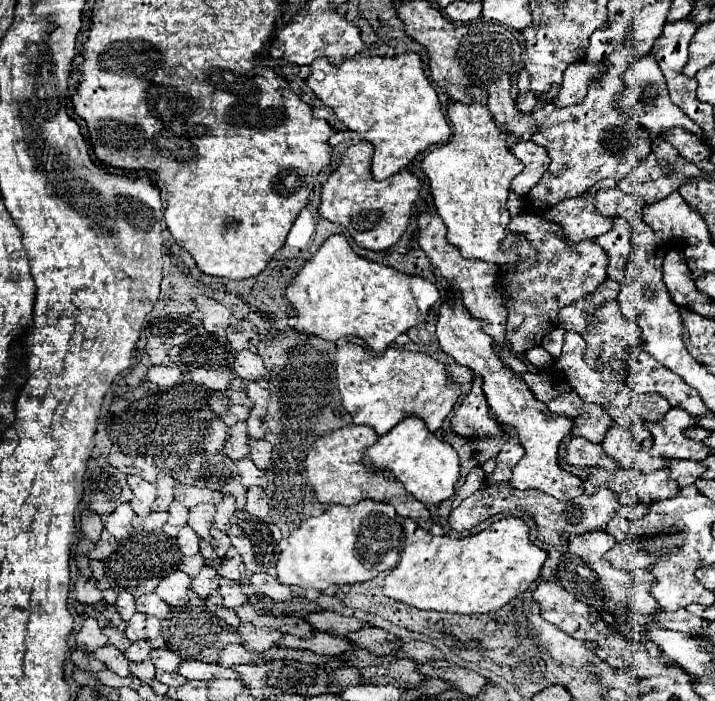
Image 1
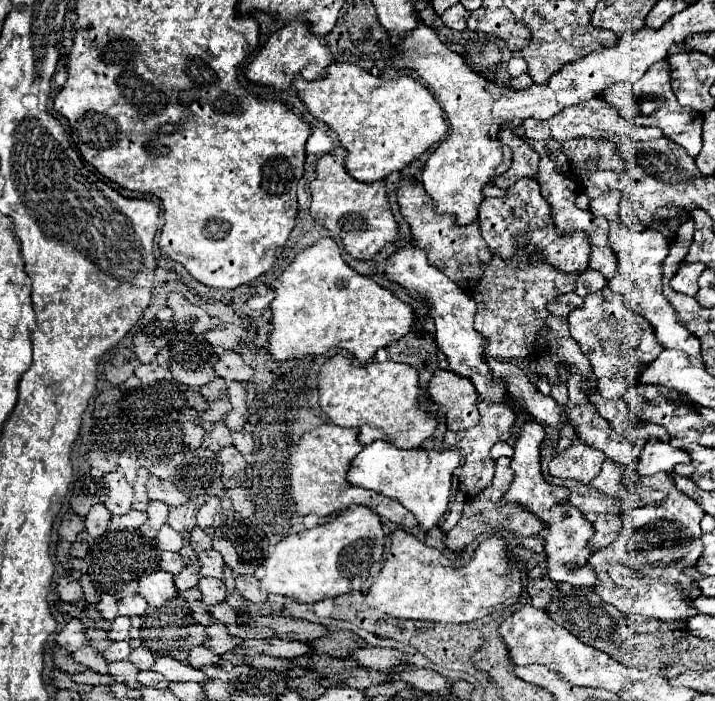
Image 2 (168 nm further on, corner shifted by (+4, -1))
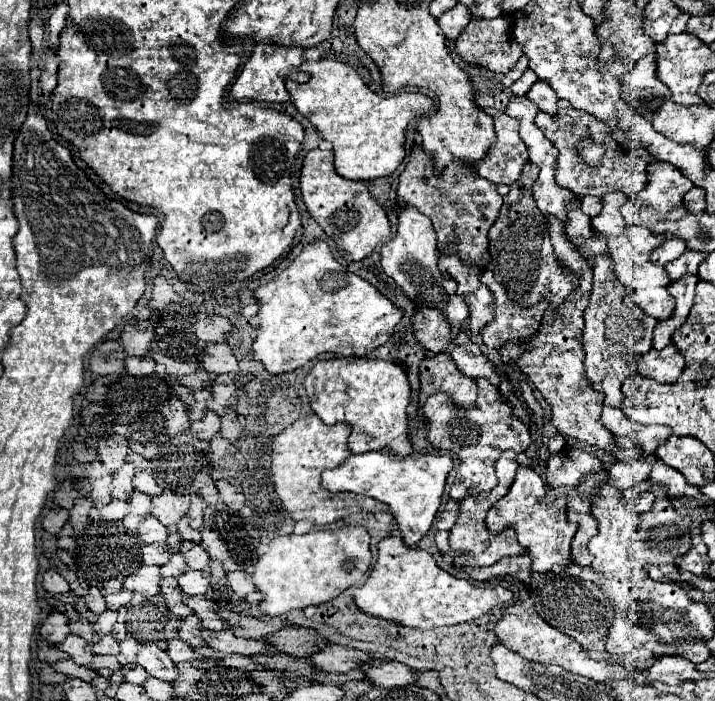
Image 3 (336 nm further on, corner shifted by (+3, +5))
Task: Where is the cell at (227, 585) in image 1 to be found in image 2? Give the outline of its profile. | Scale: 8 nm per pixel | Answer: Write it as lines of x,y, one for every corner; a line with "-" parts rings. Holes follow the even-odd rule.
202,577
198,581
198,589
202,593
202,601
206,605
216,605
220,601
226,599
226,587
222,583
222,579
214,579
214,577

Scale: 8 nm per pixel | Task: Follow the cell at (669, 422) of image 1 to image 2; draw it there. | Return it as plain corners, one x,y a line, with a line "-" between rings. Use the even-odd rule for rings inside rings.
650,439
644,445
644,449
640,451
638,465
628,467
624,471
624,477
630,477
630,469
638,471
638,475
642,475
642,477
648,477
648,475
654,475
660,471
672,471
674,465
678,465
678,463
690,463
690,457
686,451
676,449
668,443
660,443
656,439

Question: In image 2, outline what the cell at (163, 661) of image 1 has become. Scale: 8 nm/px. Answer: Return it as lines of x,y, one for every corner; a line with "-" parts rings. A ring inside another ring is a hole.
136,647
132,649
132,655
128,657
128,661
136,667
136,669
150,669
154,663
154,655
146,649
146,647

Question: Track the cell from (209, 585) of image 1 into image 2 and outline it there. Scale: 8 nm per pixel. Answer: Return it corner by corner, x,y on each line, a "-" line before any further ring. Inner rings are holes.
186,565
186,567
174,577
174,583
176,583
176,589
182,591
182,589
196,587
196,585
198,585
198,579
200,579
200,569
198,569
198,565

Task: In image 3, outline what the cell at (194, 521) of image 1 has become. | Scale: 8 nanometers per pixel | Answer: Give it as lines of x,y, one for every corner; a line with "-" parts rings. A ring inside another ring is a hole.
163,493
159,497
153,497
153,515
163,525
177,525
181,517
189,511
189,495
177,495
177,493

